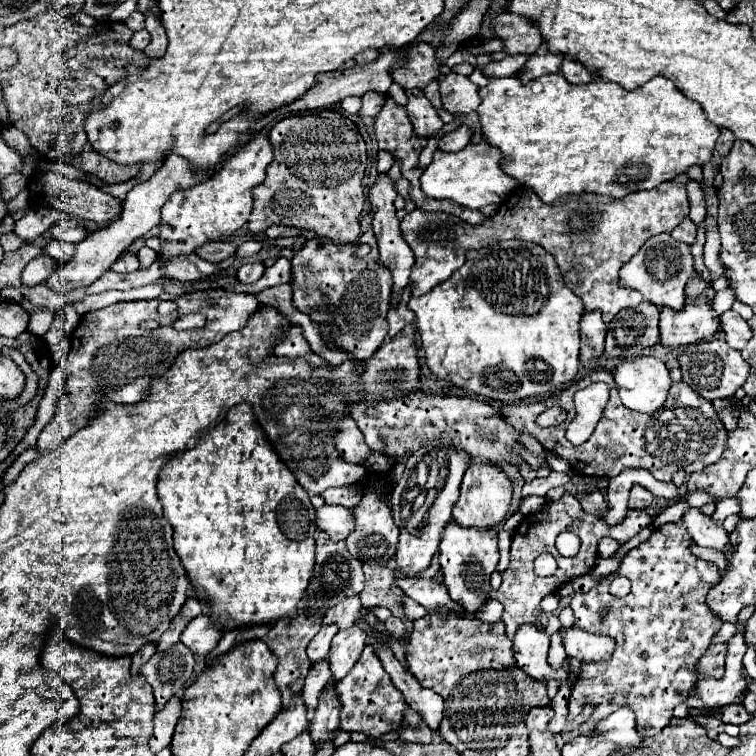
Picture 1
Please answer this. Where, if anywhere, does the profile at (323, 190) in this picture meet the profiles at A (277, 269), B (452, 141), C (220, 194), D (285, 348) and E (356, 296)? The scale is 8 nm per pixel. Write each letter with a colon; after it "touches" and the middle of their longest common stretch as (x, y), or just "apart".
A: apart
B: apart
C: touches (251, 191)
D: apart
E: touches (331, 240)

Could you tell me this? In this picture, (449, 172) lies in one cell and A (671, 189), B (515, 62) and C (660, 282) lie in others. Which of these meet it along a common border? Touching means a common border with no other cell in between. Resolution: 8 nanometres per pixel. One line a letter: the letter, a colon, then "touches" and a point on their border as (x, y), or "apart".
A: touches (509, 195)
B: apart
C: apart

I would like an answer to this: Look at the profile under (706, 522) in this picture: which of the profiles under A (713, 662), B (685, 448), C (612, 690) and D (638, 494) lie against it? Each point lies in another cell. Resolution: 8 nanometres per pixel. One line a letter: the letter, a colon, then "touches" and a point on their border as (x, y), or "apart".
A: apart
B: apart
C: touches (686, 529)
D: apart

